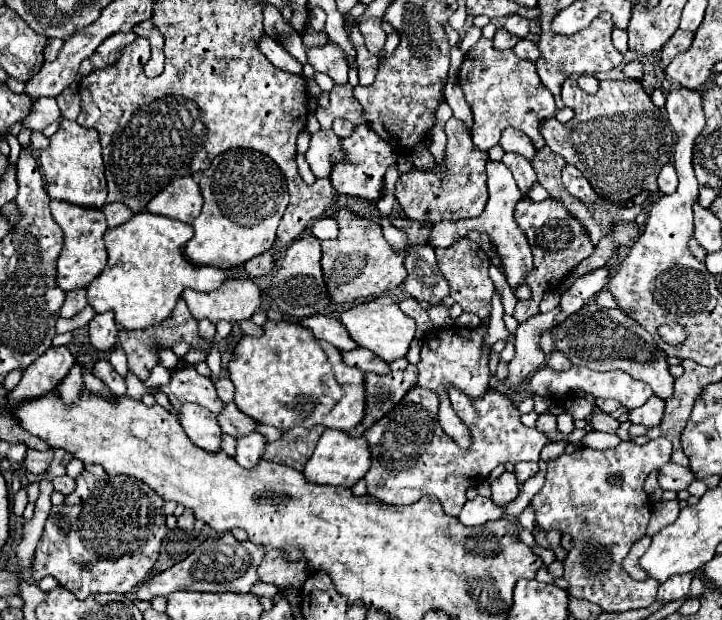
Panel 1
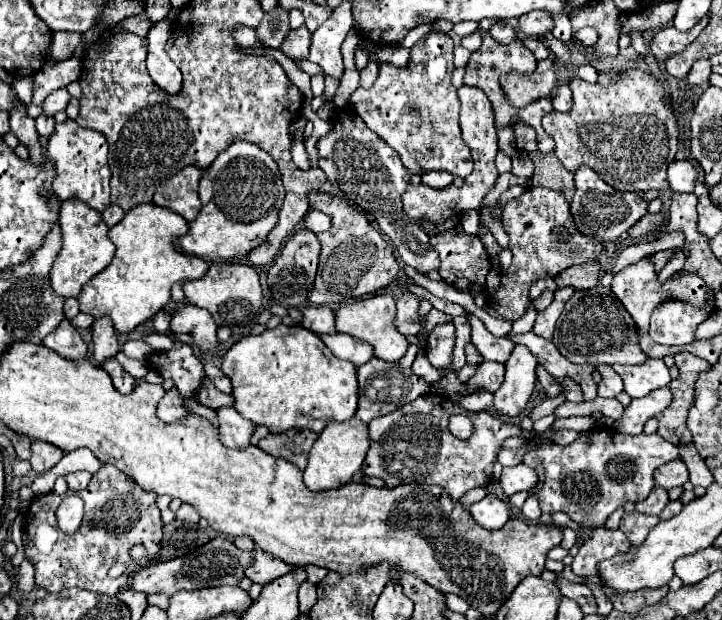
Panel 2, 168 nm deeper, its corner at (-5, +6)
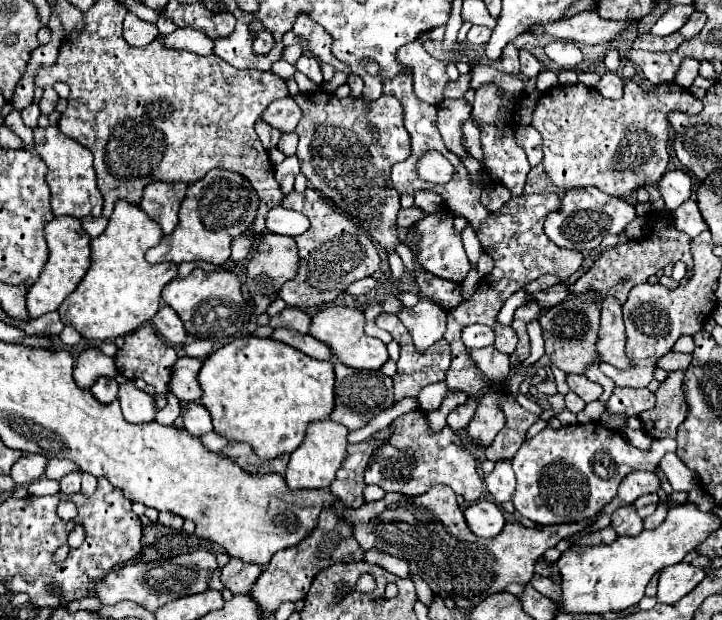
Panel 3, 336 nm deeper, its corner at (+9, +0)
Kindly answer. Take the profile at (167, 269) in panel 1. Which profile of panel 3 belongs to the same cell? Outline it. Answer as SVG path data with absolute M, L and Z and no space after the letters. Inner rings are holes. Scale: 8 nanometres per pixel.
M118 200L108 228L92 240L90 270L58 308L62 322L92 340L114 340L148 322L158 312L162 288L178 276L178 266L172 262L148 264L144 260L146 250L158 244L162 236L162 228L144 210L126 200Z

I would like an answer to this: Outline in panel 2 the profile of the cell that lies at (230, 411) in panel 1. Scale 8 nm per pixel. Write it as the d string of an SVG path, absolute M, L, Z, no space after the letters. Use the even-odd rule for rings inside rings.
M204 378L204 382L200 384L200 390L196 392L196 398L200 400L200 404L206 404L212 410L216 410L220 406L232 406L232 396L216 390L212 380L208 380L208 378Z

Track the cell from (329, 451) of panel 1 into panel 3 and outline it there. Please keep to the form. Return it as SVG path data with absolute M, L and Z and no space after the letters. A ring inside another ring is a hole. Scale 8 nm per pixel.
M332 420L310 424L304 442L292 452L288 468L286 468L286 484L290 490L304 490L304 488L328 488L334 482L338 468L346 458L348 448L348 430L342 424Z

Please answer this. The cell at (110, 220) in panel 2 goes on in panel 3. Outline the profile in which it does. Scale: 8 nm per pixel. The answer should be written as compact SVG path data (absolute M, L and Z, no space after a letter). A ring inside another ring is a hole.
M86 216L86 218L82 218L82 228L88 232L90 238L100 236L100 234L104 232L106 224L108 224L108 220L106 220L104 216L98 216L98 218L94 218L94 216Z

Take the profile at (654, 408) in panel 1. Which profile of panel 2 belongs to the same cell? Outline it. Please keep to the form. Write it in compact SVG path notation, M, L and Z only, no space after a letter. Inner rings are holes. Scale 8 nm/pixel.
M658 388L644 398L636 398L630 402L628 408L624 408L624 414L618 422L614 422L614 428L624 434L642 434L642 428L646 420L654 418L658 412L668 408L672 402L670 388Z

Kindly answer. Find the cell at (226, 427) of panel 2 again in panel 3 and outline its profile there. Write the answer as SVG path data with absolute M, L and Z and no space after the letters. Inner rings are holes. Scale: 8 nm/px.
M194 402L188 404L188 410L184 414L184 426L194 436L202 436L202 434L214 430L210 412L206 412L206 408L202 408L202 404L194 404Z

